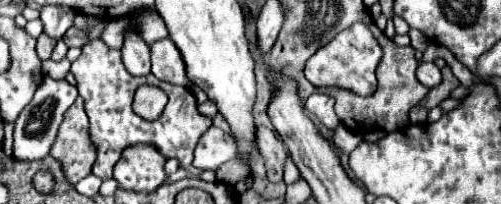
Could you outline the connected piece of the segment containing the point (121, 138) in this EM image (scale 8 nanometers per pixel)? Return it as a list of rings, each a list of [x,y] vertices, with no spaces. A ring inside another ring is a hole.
[[[91,40],[83,46],[81,56],[71,64],[71,74],[77,80],[79,96],[83,96],[85,100],[85,112],[89,116],[89,138],[97,148],[97,160],[93,164],[95,176],[99,176],[101,180],[113,178],[113,166],[117,164],[121,152],[129,146],[147,142],[153,144],[165,158],[177,158],[181,162],[181,168],[191,166],[195,144],[211,126],[211,118],[199,114],[197,100],[187,88],[165,84],[163,80],[157,80],[153,74],[141,78],[131,76],[123,66],[121,52],[109,48],[107,44],[103,44],[103,40]],[[141,84],[159,86],[169,96],[165,112],[155,122],[143,120],[131,108],[133,94]]]

